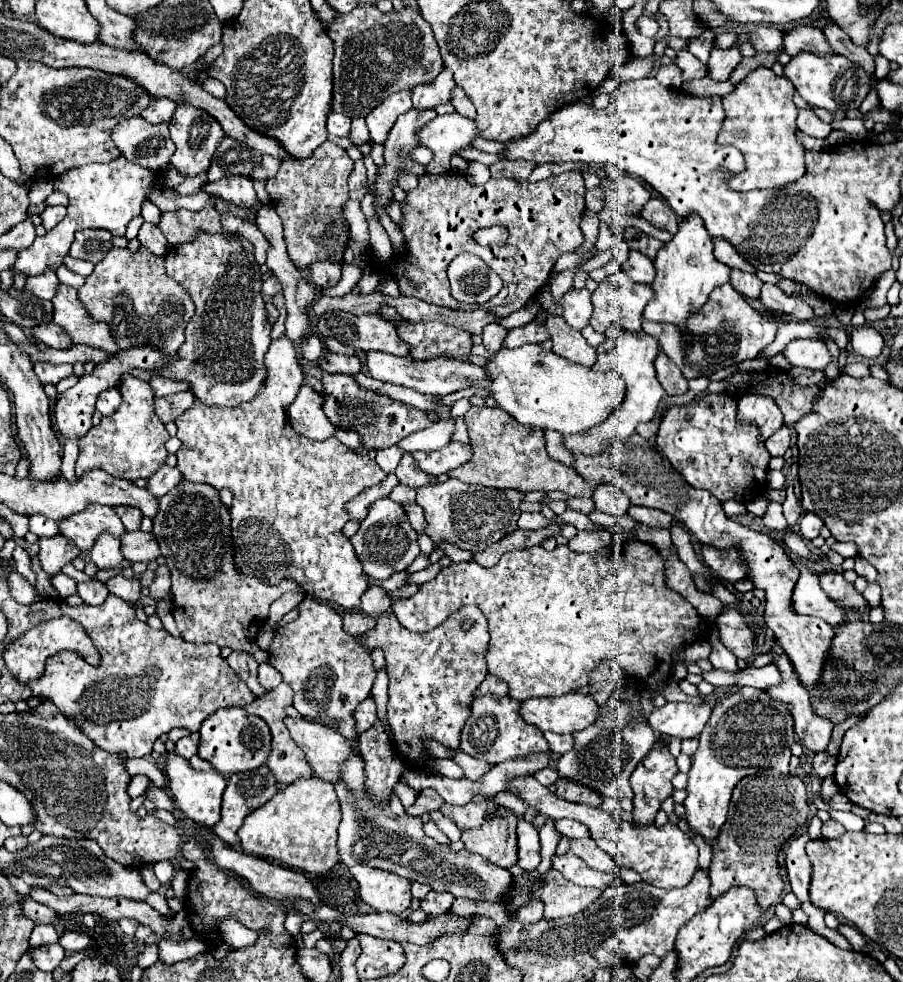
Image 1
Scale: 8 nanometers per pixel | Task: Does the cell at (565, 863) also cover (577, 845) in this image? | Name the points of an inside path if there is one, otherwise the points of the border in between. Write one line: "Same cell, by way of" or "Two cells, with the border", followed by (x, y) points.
Two cells, with the border (569, 851), (576, 854), (576, 856), (580, 856), (592, 870), (618, 875)

